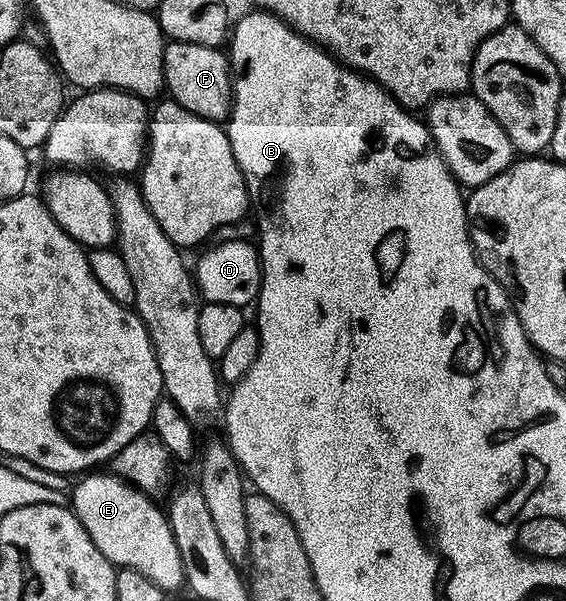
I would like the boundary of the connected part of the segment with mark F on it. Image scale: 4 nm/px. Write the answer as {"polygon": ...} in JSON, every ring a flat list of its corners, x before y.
{"polygon":[[167,41,164,76,164,86,168,94,170,90,169,97,188,112,207,118,209,122,221,123,229,119,234,101,234,83,227,55,221,49,191,42]]}

